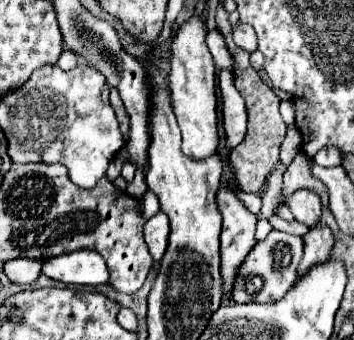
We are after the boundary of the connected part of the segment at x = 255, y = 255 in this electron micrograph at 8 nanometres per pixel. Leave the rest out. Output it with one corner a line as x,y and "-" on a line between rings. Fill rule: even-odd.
271,231
263,241
257,241
249,251
249,257
237,269
237,281
233,285
235,303
269,303
279,301
287,289
297,281
297,265
303,257
303,239
281,231

